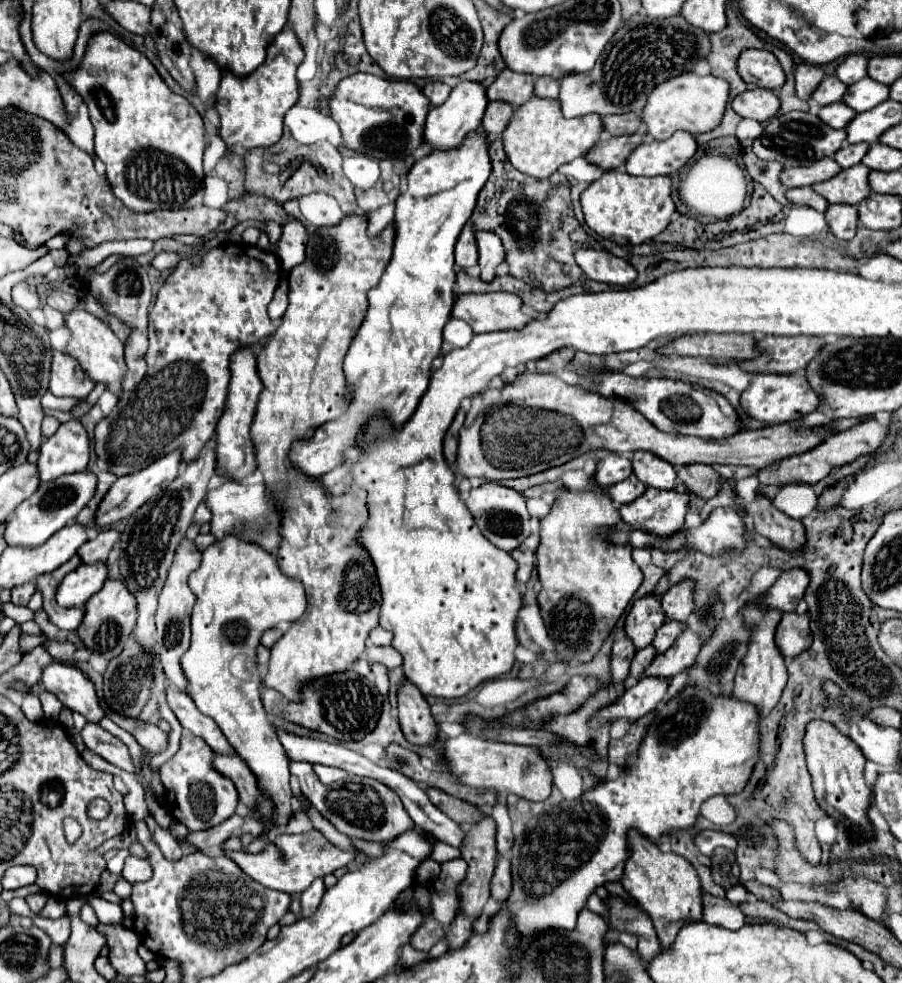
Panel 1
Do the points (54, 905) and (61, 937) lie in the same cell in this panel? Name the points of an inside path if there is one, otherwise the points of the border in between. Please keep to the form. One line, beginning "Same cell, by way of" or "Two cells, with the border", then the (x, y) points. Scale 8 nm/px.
Two cells, with the border (37, 915), (40, 916), (40, 918), (51, 918), (52, 920), (57, 920), (61, 918), (61, 916), (67, 915)

